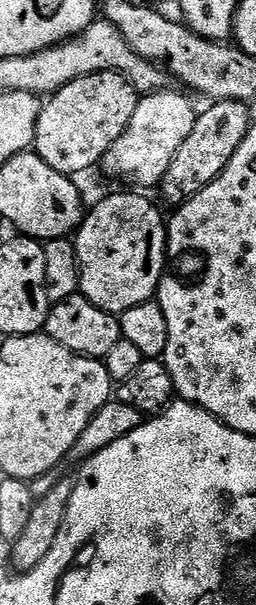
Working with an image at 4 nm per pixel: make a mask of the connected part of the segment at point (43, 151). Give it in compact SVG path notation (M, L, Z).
M95 72L74 78L74 82L62 86L41 103L34 151L46 166L54 166L54 170L67 176L79 177L79 172L88 172L95 164L97 167L106 150L118 142L122 130L130 126L139 97L127 76L120 72Z

